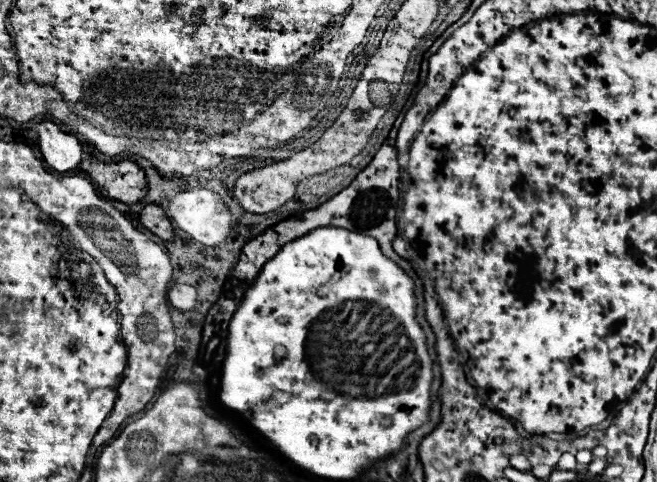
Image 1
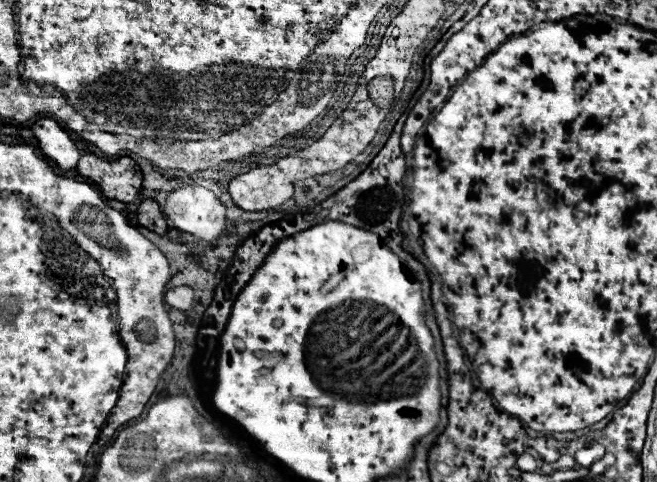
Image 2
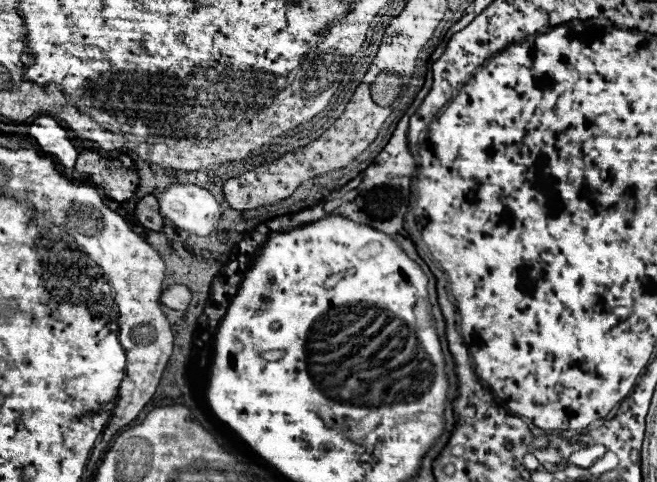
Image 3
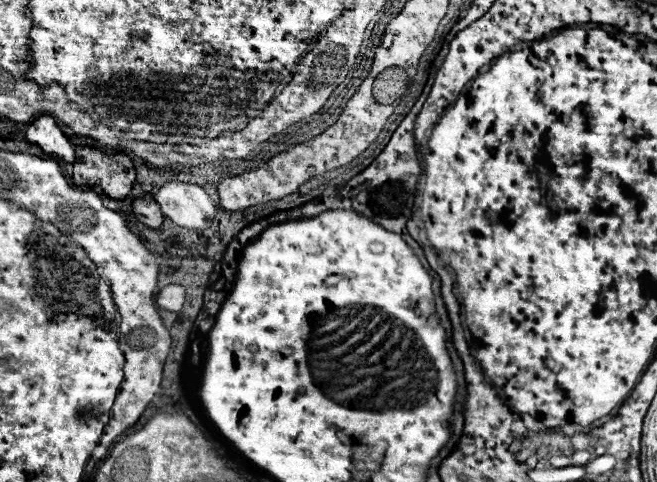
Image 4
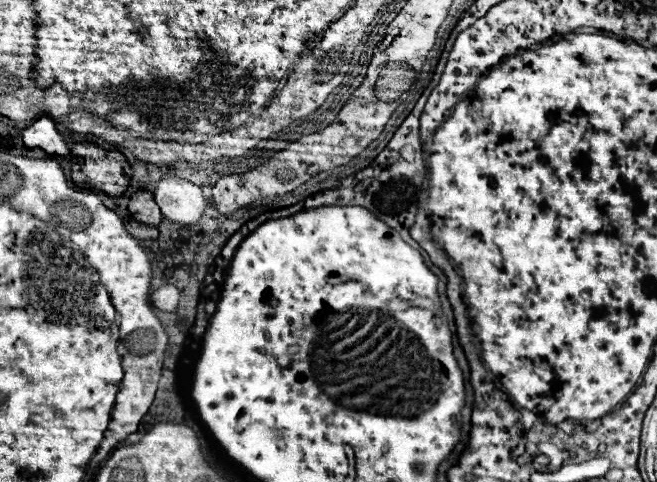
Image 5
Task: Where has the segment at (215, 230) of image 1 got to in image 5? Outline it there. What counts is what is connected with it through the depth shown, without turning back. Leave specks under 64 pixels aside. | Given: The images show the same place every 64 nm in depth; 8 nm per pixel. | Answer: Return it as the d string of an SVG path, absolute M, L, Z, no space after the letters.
M176 176L160 180L154 198L162 210L162 216L182 226L198 224L208 208L202 188Z

